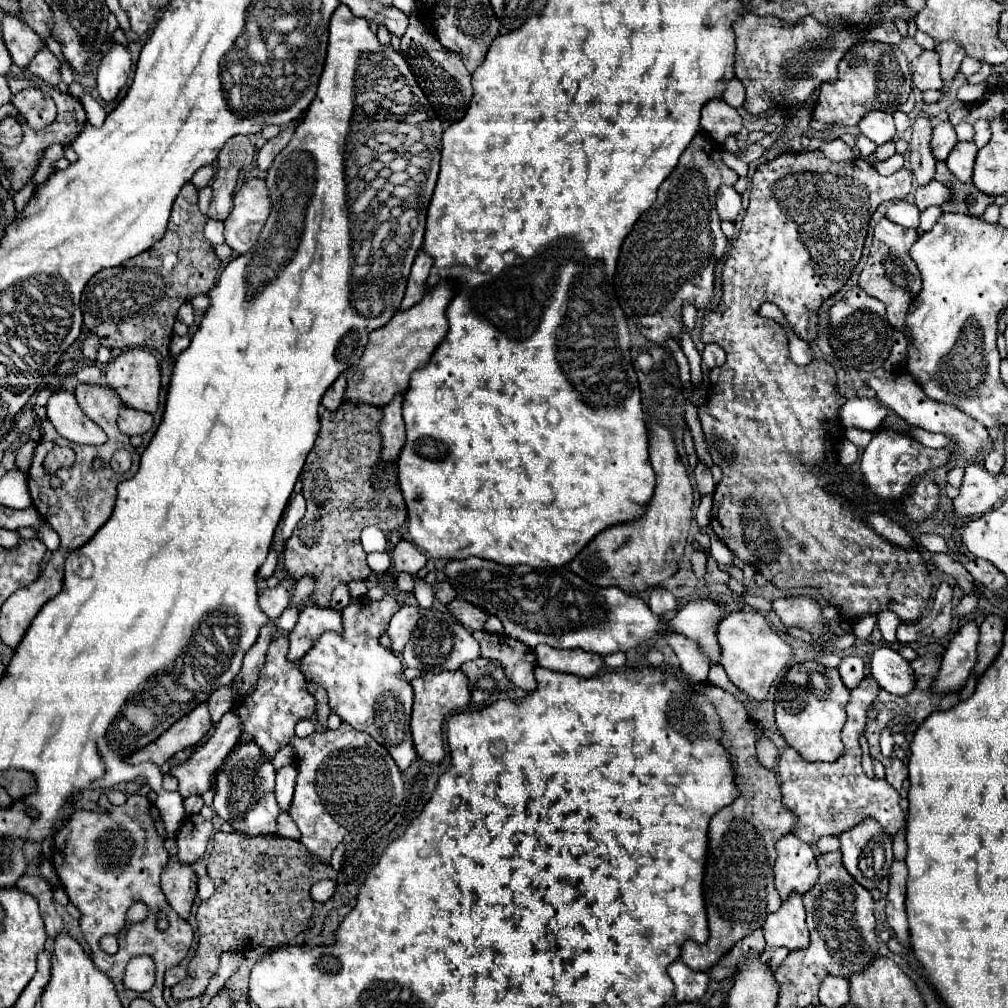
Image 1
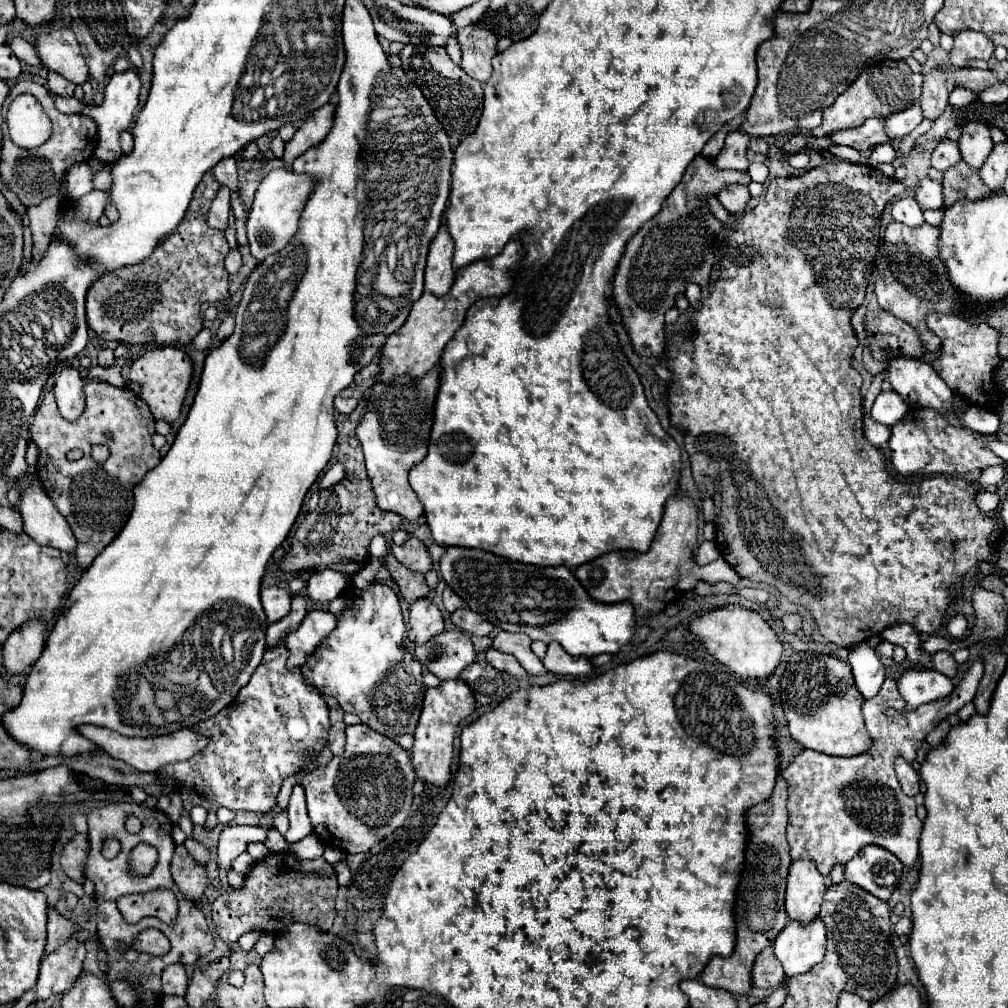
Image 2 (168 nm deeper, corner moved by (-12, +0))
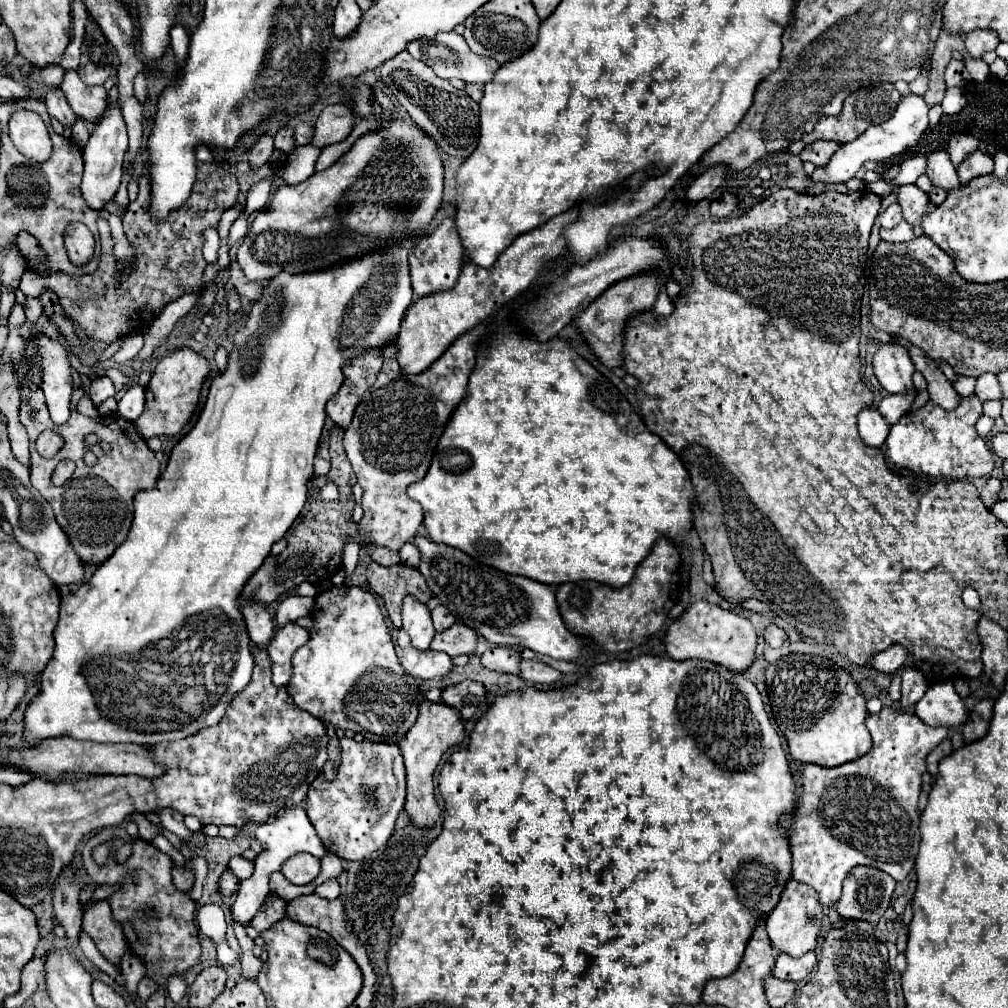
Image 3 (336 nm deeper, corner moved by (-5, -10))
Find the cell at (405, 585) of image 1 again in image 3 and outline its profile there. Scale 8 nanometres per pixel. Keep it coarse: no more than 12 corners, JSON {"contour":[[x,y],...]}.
{"contour":[[368,564],[368,584],[400,628],[402,600],[432,598],[416,568]]}

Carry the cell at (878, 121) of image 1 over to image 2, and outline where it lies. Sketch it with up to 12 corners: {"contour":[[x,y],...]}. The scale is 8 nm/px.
{"contour":[[881,118],[863,126],[831,132],[831,144],[859,152],[891,142]]}

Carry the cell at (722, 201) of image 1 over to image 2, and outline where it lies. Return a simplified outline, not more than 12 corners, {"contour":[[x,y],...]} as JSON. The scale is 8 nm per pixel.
{"contour":[[731,184],[717,194],[723,208],[731,214],[743,212],[749,190]]}

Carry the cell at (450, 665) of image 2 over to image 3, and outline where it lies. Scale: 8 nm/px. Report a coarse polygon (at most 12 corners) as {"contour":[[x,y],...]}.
{"contour":[[402,650],[402,666],[422,680],[442,680],[454,668],[446,652]]}

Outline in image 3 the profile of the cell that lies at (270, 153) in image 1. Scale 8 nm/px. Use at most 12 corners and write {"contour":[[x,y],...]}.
{"contour":[[348,104],[326,106],[310,144],[342,142],[354,126]]}

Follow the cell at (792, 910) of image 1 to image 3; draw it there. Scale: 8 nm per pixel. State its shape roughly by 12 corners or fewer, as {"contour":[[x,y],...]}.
{"contour":[[816,952],[800,958],[778,954],[772,974],[804,982],[816,966]]}

